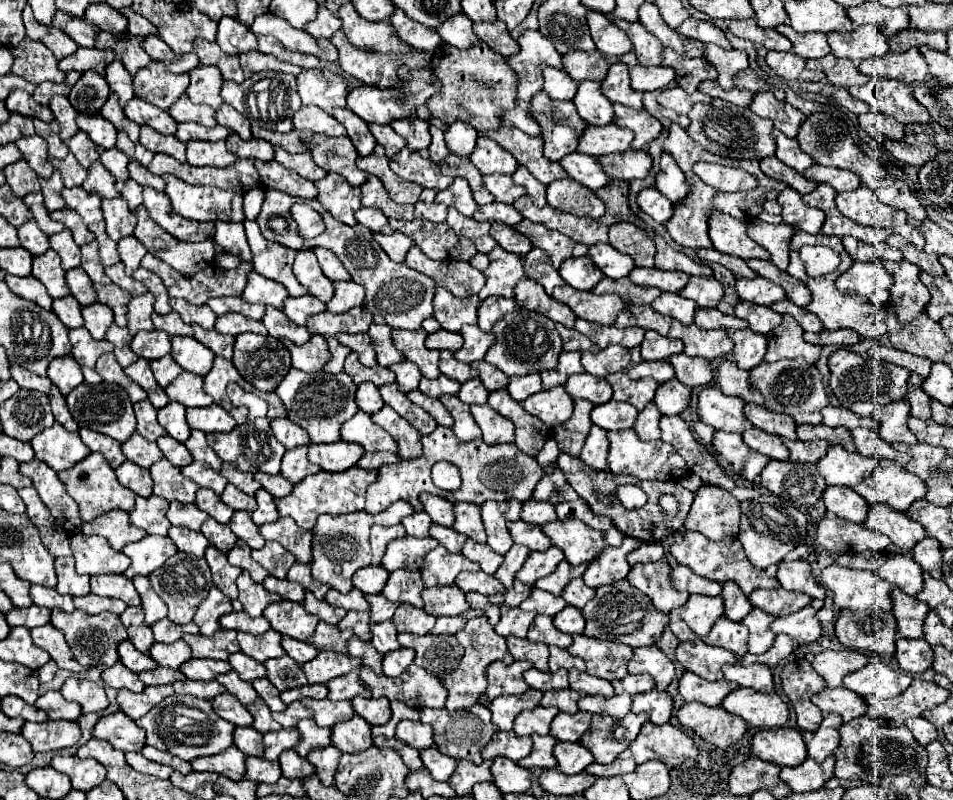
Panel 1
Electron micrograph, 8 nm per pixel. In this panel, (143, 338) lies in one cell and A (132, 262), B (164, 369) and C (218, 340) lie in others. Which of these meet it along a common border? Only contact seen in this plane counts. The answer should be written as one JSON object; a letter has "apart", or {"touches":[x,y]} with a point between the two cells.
{"A":"apart","B":{"touches":[160,357]},"C":"apart"}

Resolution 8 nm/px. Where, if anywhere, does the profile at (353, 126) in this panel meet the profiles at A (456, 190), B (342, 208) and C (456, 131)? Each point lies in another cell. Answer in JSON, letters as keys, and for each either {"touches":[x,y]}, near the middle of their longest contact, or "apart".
{"A":"apart","B":"apart","C":"apart"}

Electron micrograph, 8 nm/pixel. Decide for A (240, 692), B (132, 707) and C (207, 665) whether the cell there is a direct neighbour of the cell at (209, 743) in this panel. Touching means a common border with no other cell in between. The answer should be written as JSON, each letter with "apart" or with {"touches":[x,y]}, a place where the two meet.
{"A":"apart","B":{"touches":[154,706]},"C":"apart"}

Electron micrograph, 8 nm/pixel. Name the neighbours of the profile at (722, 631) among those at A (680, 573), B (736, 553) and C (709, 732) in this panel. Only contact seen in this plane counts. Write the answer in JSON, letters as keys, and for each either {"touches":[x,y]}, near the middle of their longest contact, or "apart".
{"A":"apart","B":"apart","C":"apart"}

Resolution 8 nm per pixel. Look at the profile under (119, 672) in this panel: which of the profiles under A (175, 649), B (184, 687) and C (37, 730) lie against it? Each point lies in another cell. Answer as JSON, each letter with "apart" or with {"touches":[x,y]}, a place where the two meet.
{"A":"apart","B":"apart","C":"apart"}

